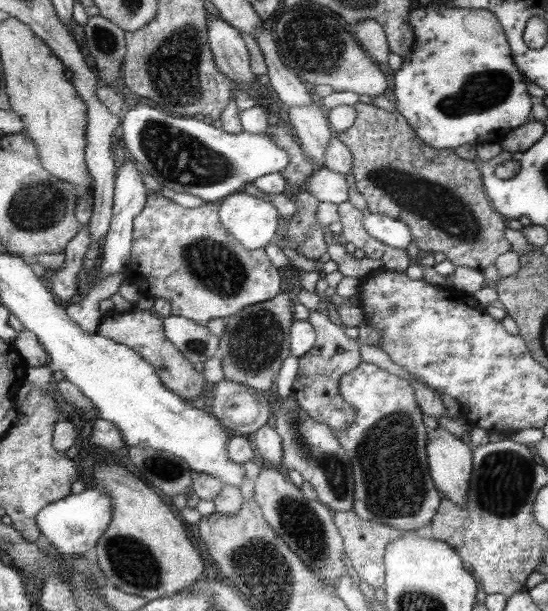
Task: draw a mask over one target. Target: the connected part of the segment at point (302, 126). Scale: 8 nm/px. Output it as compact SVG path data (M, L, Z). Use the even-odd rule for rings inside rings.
M318 106L312 108L290 108L290 124L298 132L300 146L304 152L312 158L316 168L326 168L328 160L328 148L334 136L338 136L332 130L330 118L324 116L324 112Z

